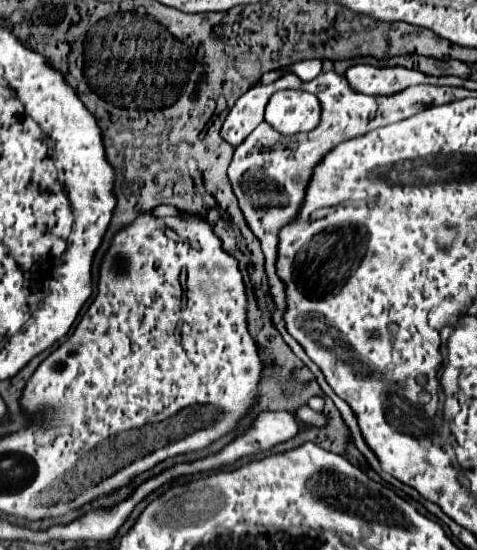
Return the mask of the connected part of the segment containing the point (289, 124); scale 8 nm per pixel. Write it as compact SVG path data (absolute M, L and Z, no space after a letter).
M303 90L275 92L265 108L265 122L283 136L311 132L321 122L321 102Z

